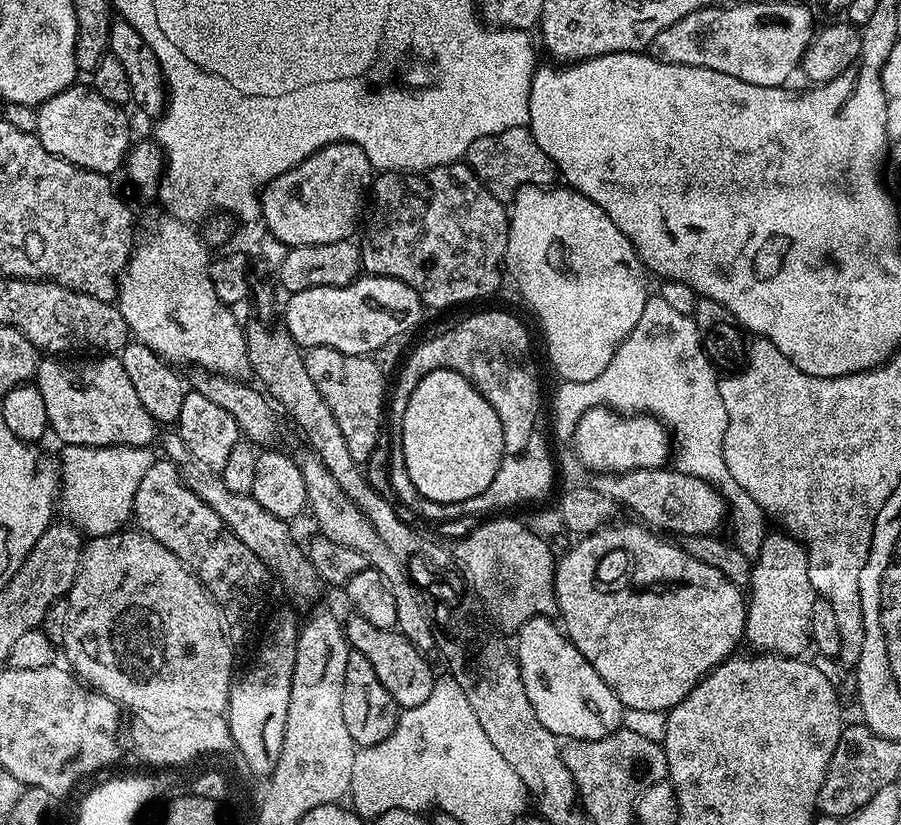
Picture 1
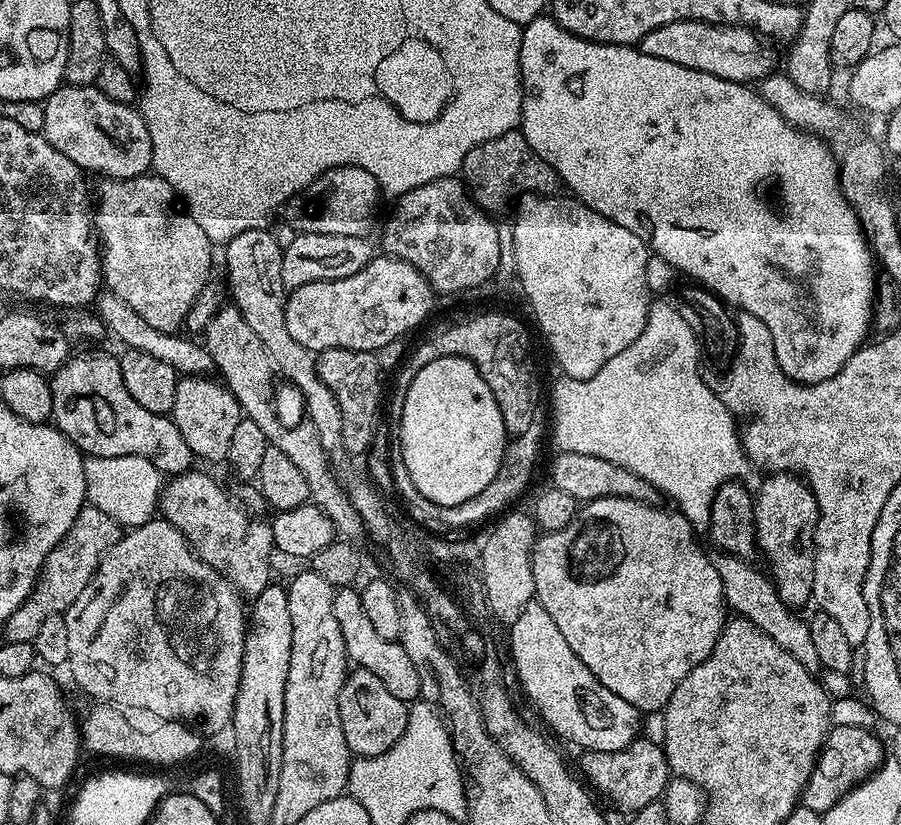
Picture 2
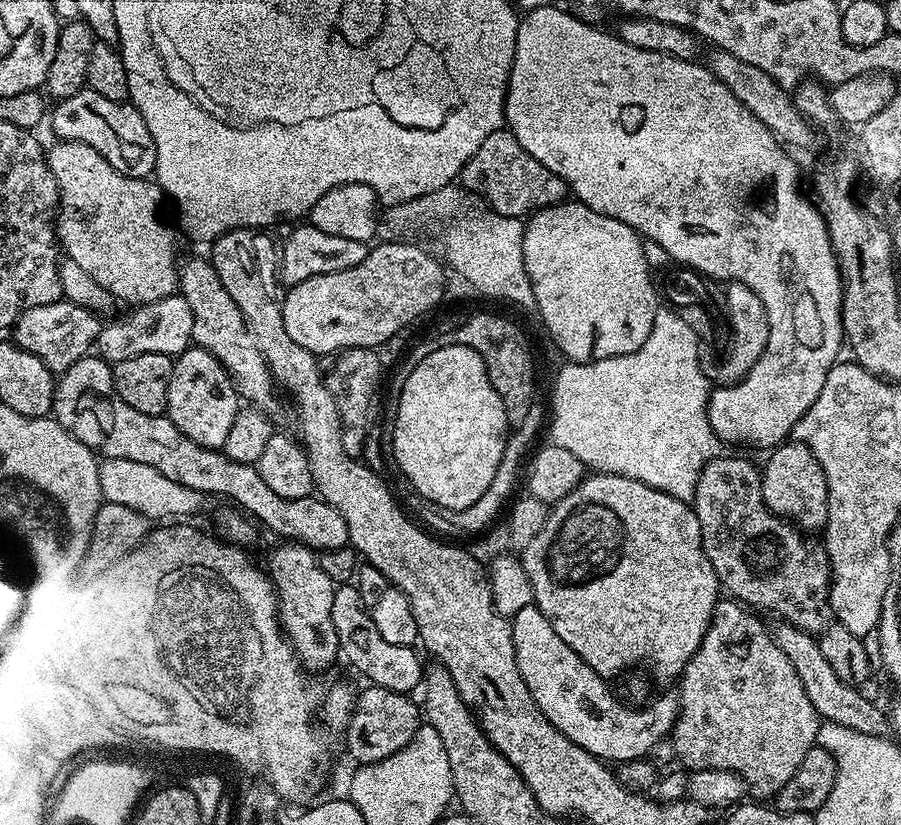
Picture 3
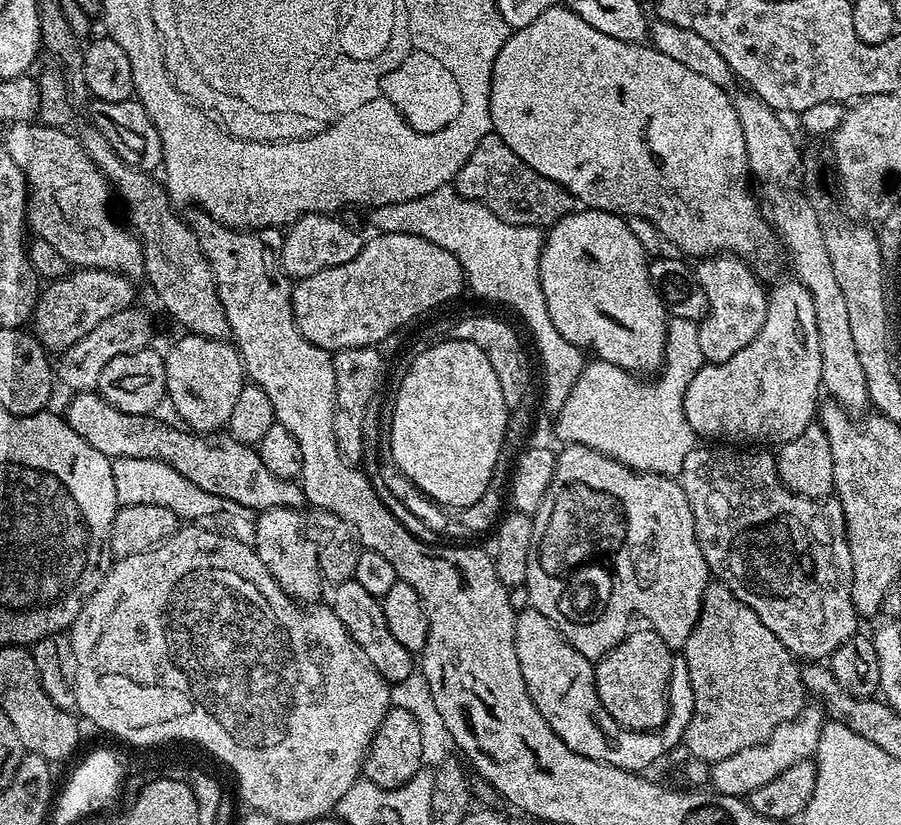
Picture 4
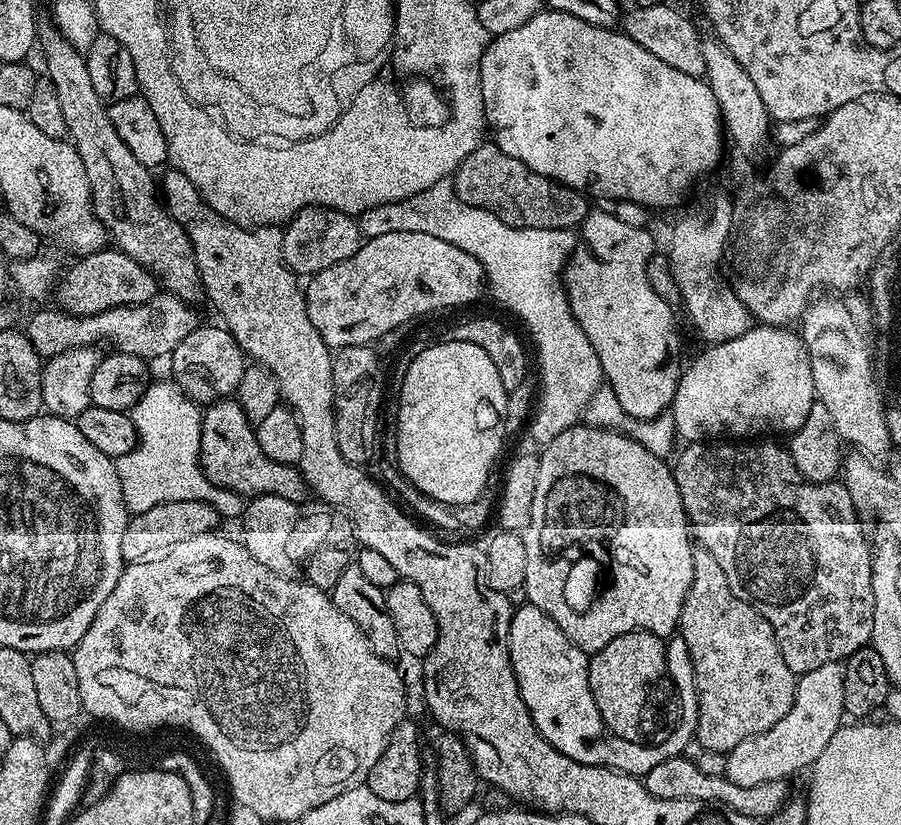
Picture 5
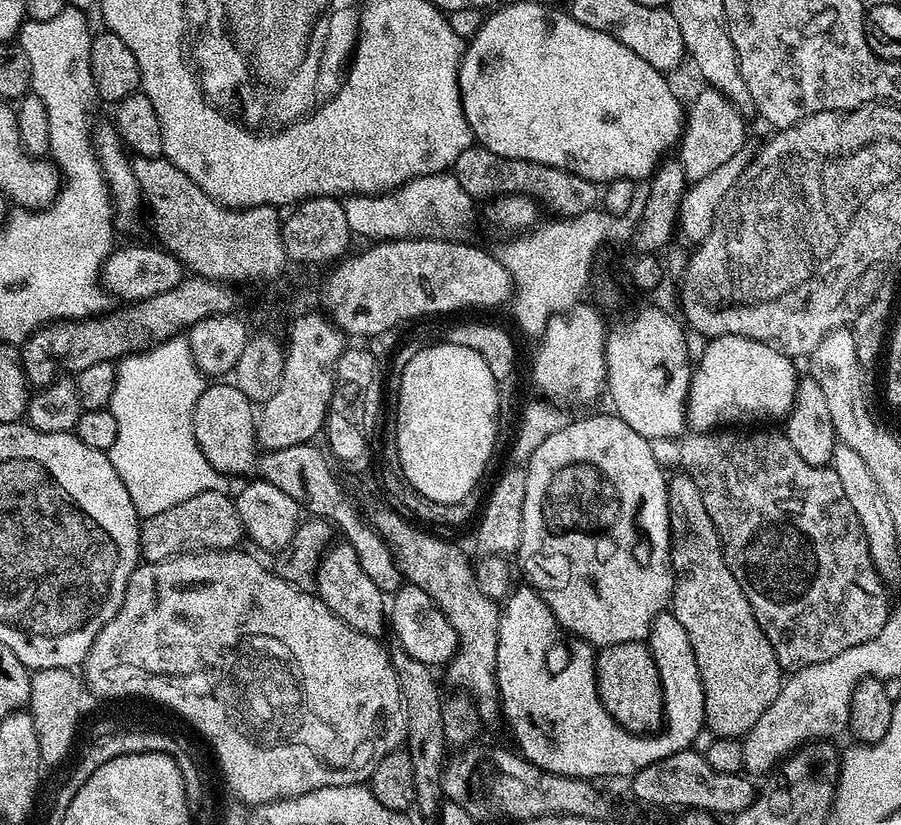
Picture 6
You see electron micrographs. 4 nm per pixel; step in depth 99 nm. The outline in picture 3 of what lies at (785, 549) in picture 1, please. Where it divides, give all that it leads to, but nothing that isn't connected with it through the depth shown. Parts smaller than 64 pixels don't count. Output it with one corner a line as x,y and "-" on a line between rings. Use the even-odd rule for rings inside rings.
792,438
777,444
767,456
768,461
762,464
760,473
762,498
766,506
775,516
799,526
805,533
819,533
828,521
828,487
826,474
818,458
814,458
810,446

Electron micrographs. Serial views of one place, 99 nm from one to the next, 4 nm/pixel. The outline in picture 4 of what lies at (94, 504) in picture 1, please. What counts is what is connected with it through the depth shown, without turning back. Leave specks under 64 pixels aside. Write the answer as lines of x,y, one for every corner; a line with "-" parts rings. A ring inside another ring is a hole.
118,456
112,460
112,473
117,505
166,506
174,510
176,517
184,522
208,522
211,516
229,516
244,524
253,523
253,509
238,506
238,502
230,502
230,498
218,498
218,494
206,494
206,490
198,490
194,482
186,482
178,470
160,460

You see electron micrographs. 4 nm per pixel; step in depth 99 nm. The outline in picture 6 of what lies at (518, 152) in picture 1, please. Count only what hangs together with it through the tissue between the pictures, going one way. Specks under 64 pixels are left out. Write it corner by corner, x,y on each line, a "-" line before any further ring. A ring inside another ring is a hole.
473,146
462,150
454,169
460,189
473,201
487,202
497,196
529,196
537,204
548,208
556,218
581,216
597,207
602,192
598,185
582,178
578,174
570,174
554,166
542,166
538,162
526,162
518,158
502,158
502,154
494,154
490,150

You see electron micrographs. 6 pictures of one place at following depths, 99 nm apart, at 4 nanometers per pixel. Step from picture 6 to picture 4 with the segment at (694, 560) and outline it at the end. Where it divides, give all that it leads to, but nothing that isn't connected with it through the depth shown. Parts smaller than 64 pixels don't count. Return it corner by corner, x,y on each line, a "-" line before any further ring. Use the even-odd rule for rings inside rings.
712,582
704,591
700,617
690,638
686,638
682,659
688,667
690,686
694,686
694,714
682,741
683,747
688,747
688,756
715,762
734,755
738,750
763,744
772,737
779,724
796,719
806,707
804,683
800,680
801,665
796,657
778,642
778,638
774,638
774,634
770,634
766,622
762,622
746,602
734,598
725,584

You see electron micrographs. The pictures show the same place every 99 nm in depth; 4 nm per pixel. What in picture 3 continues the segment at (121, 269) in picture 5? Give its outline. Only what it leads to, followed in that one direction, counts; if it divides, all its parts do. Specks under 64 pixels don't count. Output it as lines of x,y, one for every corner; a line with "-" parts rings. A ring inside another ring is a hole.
61,298
46,306
34,306
23,312
12,325
10,335
19,348
30,350
30,354
42,358
53,374
62,374
74,366
74,362
93,351
101,327
102,320
97,313

